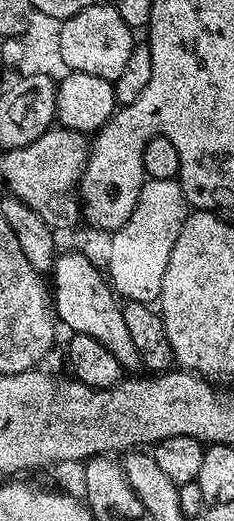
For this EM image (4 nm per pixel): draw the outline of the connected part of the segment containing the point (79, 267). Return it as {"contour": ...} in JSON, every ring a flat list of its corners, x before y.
{"contour":[[62,252,54,261,51,274,51,285,55,290,55,317,60,324,62,321,67,328,74,329,74,334,103,343,103,347,107,347,107,351,115,355,122,367,126,370,133,369,142,364,143,354,135,339,131,339,131,331,127,327,125,311,118,294,107,280,106,274,102,270,101,273,83,254]]}

